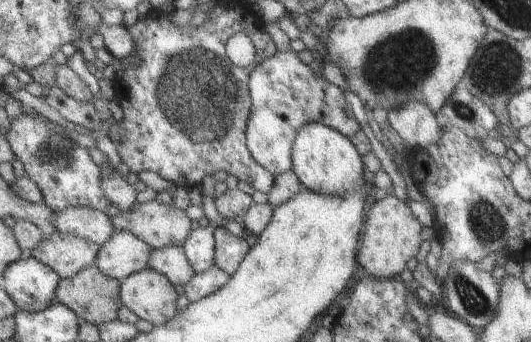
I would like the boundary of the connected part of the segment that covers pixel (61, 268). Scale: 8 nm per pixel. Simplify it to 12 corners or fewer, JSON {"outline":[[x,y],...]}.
{"outline":[[55,232],[20,259],[61,279],[92,264],[101,245]]}

